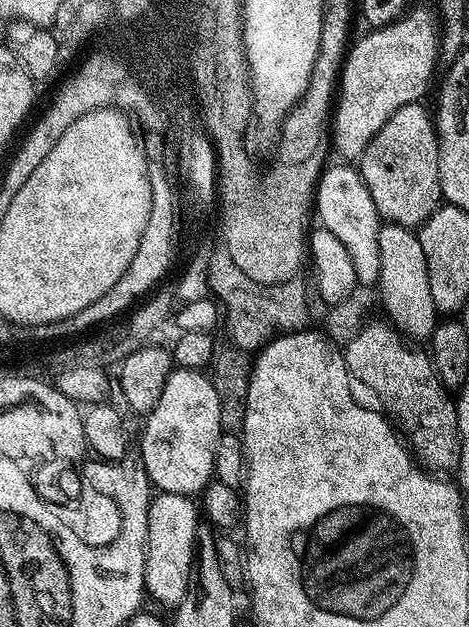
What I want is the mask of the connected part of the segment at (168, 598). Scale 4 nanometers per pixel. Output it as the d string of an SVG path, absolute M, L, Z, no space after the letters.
M166 491L154 494L149 500L149 512L147 513L147 541L145 542L145 590L148 598L153 598L155 602L162 603L163 606L169 607L169 609L176 608L178 603L183 601L183 597L187 593L189 588L189 578L193 572L193 564L195 562L195 548L197 546L197 529L199 526L199 520L197 520L197 511L199 515L199 507L197 507L192 498L187 495L176 495L175 493L167 493Z

